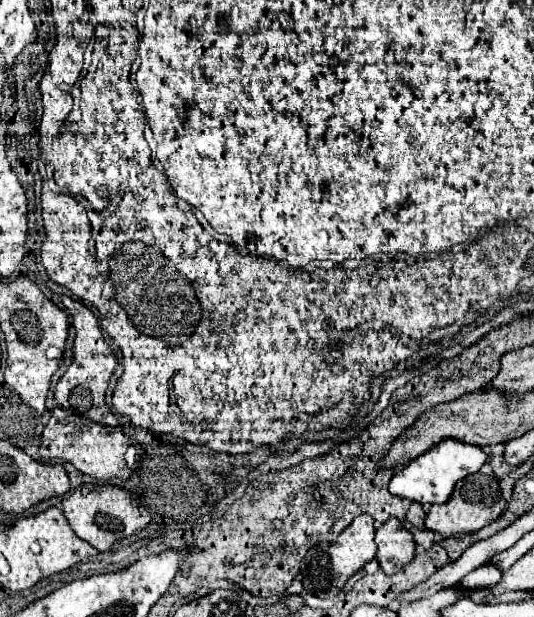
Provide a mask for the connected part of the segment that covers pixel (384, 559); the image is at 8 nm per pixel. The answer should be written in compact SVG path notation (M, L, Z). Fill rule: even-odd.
M389 520L377 528L375 534L377 544L377 562L383 572L395 574L415 556L415 540L413 534L397 520Z

